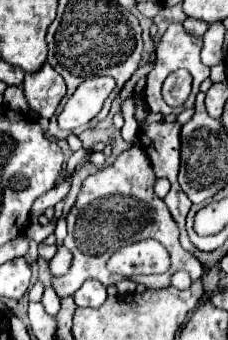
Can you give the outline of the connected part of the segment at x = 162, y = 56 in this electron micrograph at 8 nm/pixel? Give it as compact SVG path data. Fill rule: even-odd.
M171 24L171 26L165 30L163 38L161 38L159 44L157 44L157 64L155 64L155 68L147 74L147 84L145 84L145 100L147 100L147 106L149 106L151 112L161 112L161 114L167 116L167 114L173 114L173 112L177 114L177 112L181 112L183 108L191 108L191 106L193 106L195 94L199 92L201 82L209 76L209 68L201 62L201 56L199 56L199 54L201 54L201 46L203 46L203 40L197 38L197 36L193 36L193 34L187 34L181 24ZM177 68L185 68L185 70L191 72L191 76L193 76L192 91L189 100L187 100L183 106L171 108L171 106L167 106L165 100L161 98L161 84L163 84L163 80L165 80L173 70L177 70Z

